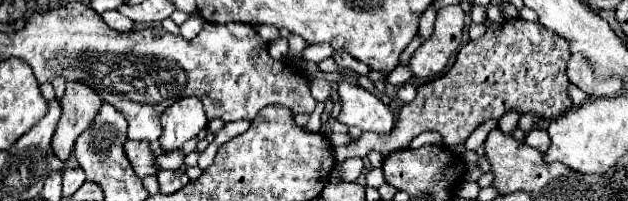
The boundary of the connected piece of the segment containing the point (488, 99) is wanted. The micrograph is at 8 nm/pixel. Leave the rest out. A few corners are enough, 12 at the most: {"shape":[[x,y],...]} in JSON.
{"shape":[[508,19],[418,87],[386,135],[338,161],[406,149],[422,131],[462,145],[510,109],[572,107],[569,43]]}

